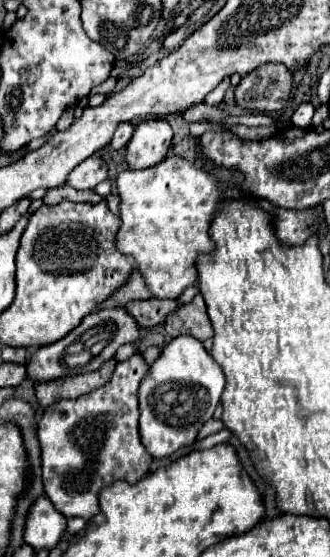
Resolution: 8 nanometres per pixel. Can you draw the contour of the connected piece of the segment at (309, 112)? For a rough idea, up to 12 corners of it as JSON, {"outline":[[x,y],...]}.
{"outline":[[304,101],[292,113],[296,127],[310,127],[314,105]]}

